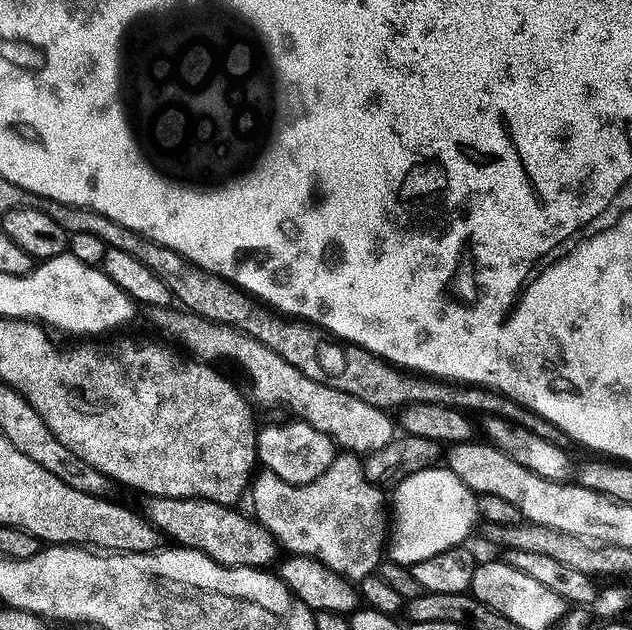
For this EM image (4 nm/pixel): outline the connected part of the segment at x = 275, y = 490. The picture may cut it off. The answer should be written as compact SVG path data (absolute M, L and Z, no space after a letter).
M344 454L312 484L282 482L282 478L272 472L261 471L250 488L251 511L261 526L270 530L285 553L317 560L346 581L363 582L377 575L386 556L384 543L387 545L390 540L390 504L384 501L384 492L383 487L371 484L366 478L361 457Z

